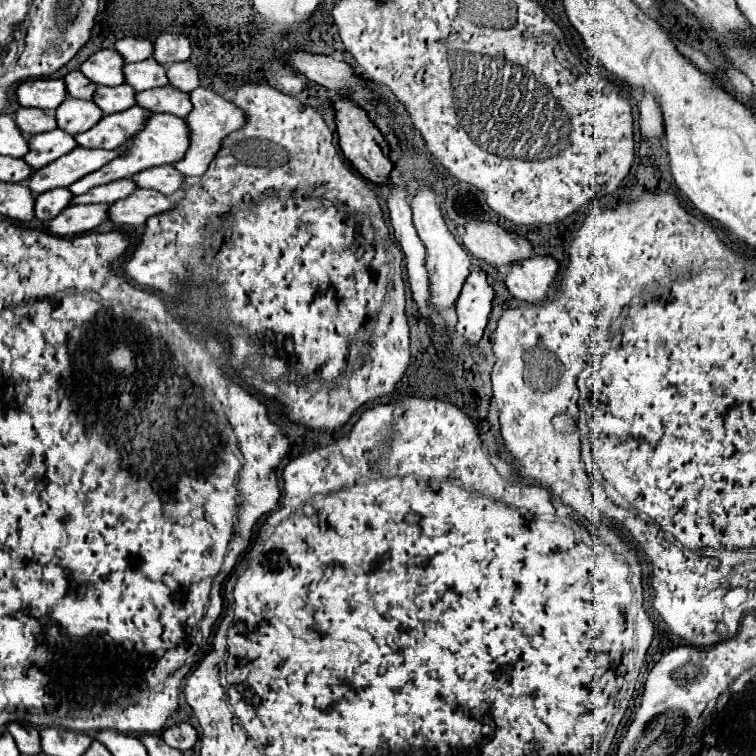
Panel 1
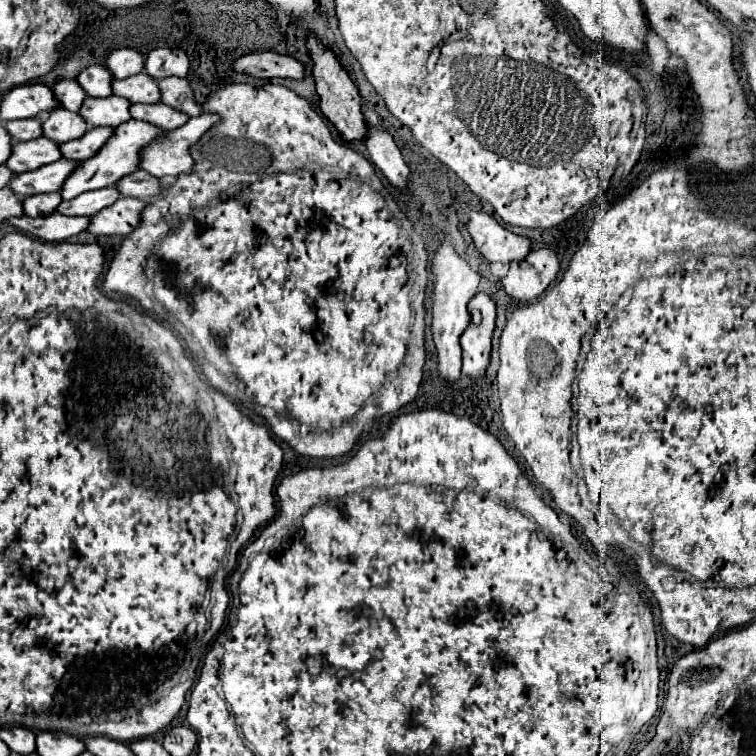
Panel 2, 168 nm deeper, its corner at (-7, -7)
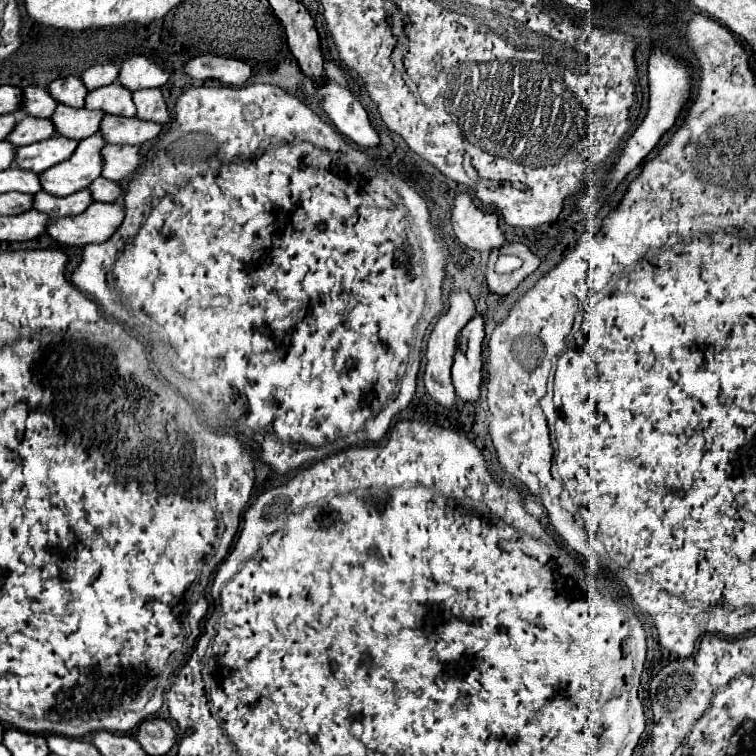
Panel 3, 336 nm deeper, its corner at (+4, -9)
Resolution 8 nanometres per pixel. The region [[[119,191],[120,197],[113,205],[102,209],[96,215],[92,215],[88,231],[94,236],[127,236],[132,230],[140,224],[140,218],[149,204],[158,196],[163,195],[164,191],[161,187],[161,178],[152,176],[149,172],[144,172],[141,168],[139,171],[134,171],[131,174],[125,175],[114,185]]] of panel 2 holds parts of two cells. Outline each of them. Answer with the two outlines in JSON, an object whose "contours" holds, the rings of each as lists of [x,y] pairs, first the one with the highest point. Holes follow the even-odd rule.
{"contours":[[[[141,168],[139,171],[120,178],[114,186],[120,196],[140,199],[148,203],[164,193],[161,187],[161,178],[152,176],[151,173],[144,172]]],[[[120,196],[113,205],[92,215],[88,231],[94,236],[127,236],[140,224],[148,202]]]]}

